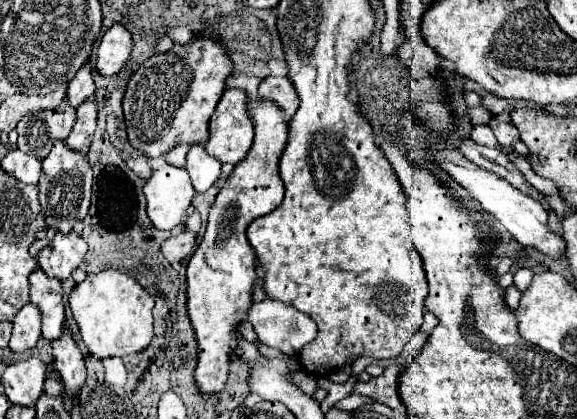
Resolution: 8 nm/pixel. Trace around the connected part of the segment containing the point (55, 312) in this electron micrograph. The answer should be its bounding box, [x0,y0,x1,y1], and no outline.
[30,269,64,341]

